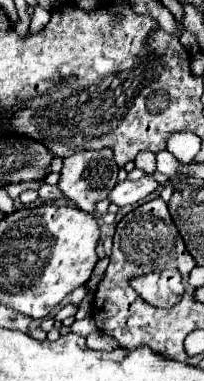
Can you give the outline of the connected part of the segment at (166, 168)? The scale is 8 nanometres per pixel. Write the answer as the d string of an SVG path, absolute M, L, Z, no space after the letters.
M163 150L163 152L157 154L157 170L159 170L161 174L165 174L165 176L169 176L169 178L175 178L175 176L177 176L177 170L179 170L181 166L183 166L183 164L177 162L167 150Z

